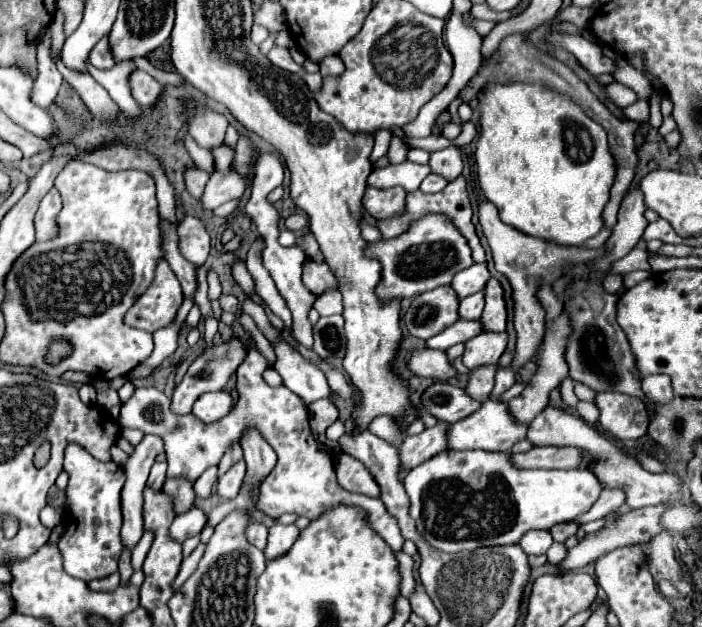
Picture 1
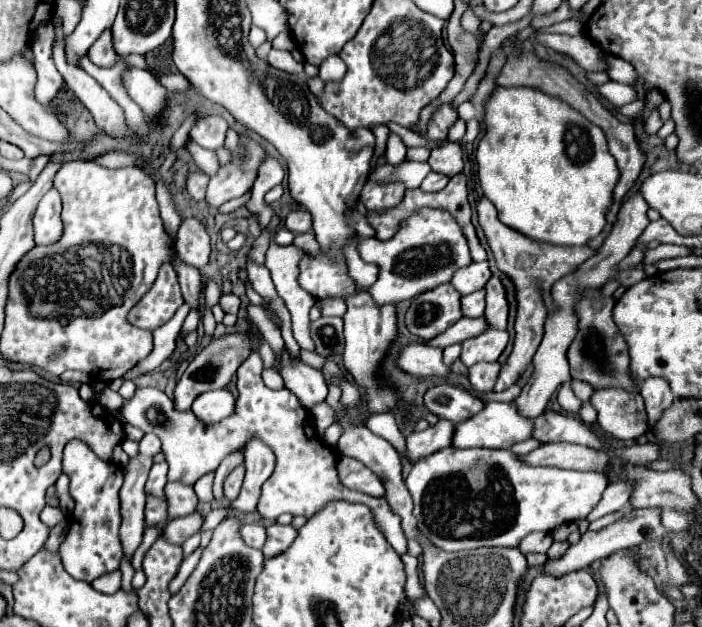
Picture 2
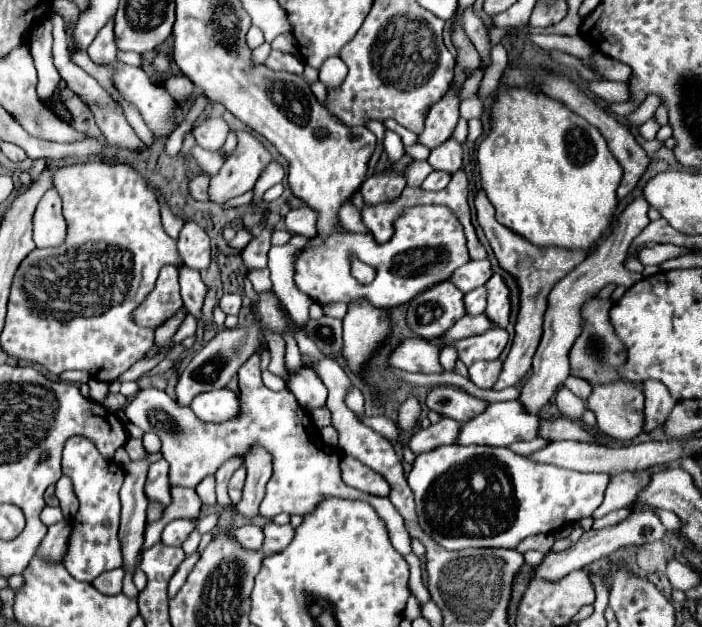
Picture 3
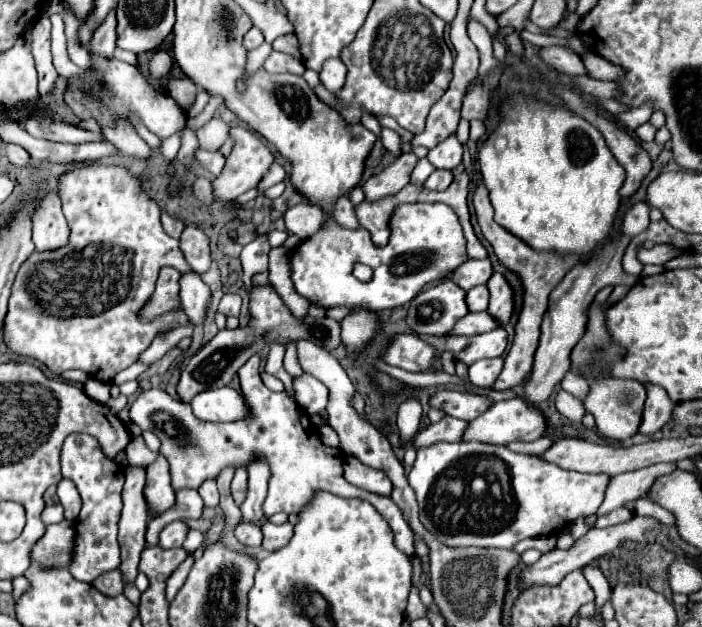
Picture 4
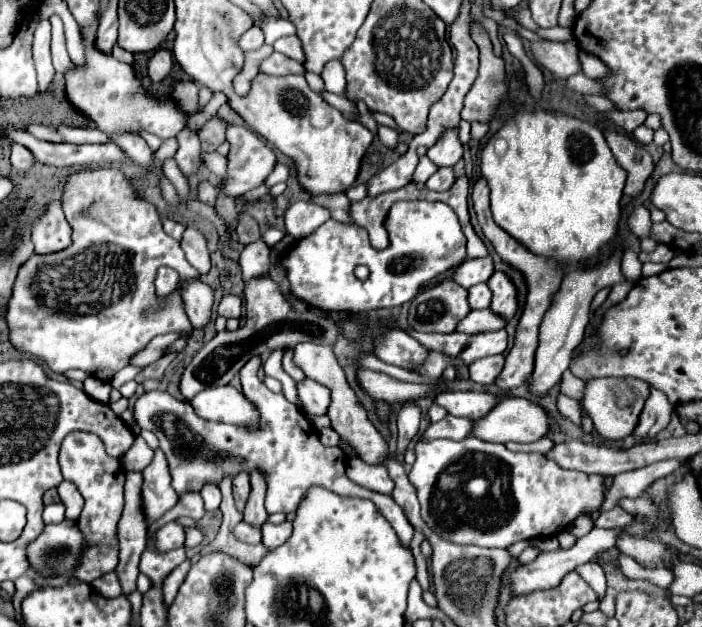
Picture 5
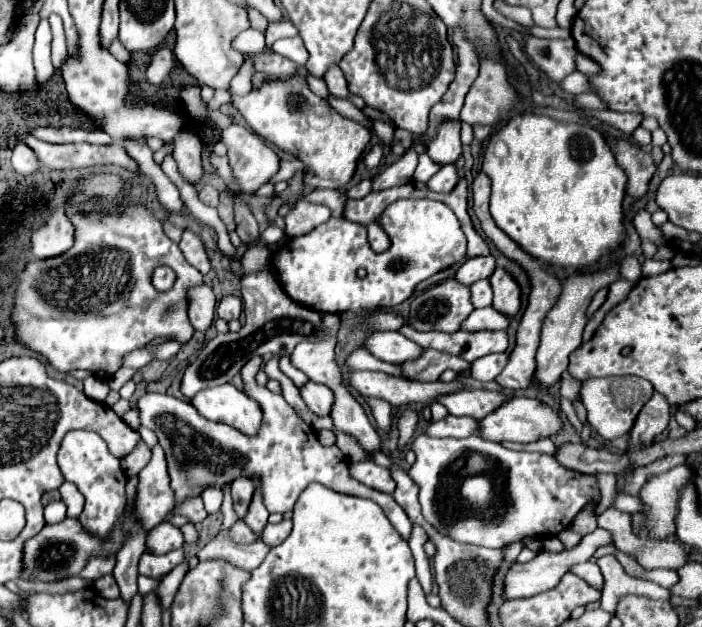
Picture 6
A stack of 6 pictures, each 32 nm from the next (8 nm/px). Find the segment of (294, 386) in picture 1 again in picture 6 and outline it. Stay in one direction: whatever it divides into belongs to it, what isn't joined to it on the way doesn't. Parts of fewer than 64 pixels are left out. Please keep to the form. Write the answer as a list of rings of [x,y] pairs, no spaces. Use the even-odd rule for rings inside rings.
[[[308,380],[308,382],[300,388],[300,396],[302,396],[302,400],[306,402],[308,410],[314,412],[316,416],[328,416],[328,414],[330,414],[334,396],[332,396],[332,390],[330,390],[328,386]]]

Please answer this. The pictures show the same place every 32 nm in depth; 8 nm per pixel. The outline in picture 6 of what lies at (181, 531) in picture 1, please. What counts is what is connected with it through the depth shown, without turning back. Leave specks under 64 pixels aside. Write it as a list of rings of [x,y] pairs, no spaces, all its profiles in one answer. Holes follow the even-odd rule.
[[[162,522],[156,528],[152,528],[152,532],[148,532],[148,550],[156,552],[156,554],[164,554],[170,552],[174,548],[182,548],[184,544],[184,536],[180,532],[178,526],[170,524],[170,522]]]

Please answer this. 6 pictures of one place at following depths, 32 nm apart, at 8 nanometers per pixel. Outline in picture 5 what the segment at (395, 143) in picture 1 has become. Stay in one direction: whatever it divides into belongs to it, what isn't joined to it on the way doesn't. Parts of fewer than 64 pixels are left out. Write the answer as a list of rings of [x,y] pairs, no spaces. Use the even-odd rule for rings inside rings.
[[[378,126],[378,134],[380,134],[380,142],[390,148],[390,150],[396,150],[398,146],[398,132],[388,128],[388,126]]]

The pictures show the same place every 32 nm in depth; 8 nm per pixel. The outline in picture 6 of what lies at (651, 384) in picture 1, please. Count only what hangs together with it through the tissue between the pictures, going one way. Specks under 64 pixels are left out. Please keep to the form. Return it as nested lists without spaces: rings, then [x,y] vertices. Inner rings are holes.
[[[654,392],[652,398],[640,410],[640,416],[630,434],[630,448],[642,448],[654,442],[654,438],[664,432],[670,420],[670,404],[660,392]]]

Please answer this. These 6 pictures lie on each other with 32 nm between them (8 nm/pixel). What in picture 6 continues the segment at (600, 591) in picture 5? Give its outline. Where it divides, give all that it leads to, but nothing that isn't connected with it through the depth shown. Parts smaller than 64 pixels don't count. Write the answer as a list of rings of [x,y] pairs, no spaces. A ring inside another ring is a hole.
[[[584,562],[584,564],[578,564],[578,566],[572,568],[570,572],[574,572],[574,574],[580,576],[580,578],[584,578],[590,586],[594,586],[596,590],[602,592],[602,588],[604,588],[604,578],[602,578],[602,572],[600,572],[600,568],[598,568],[596,562]]]

